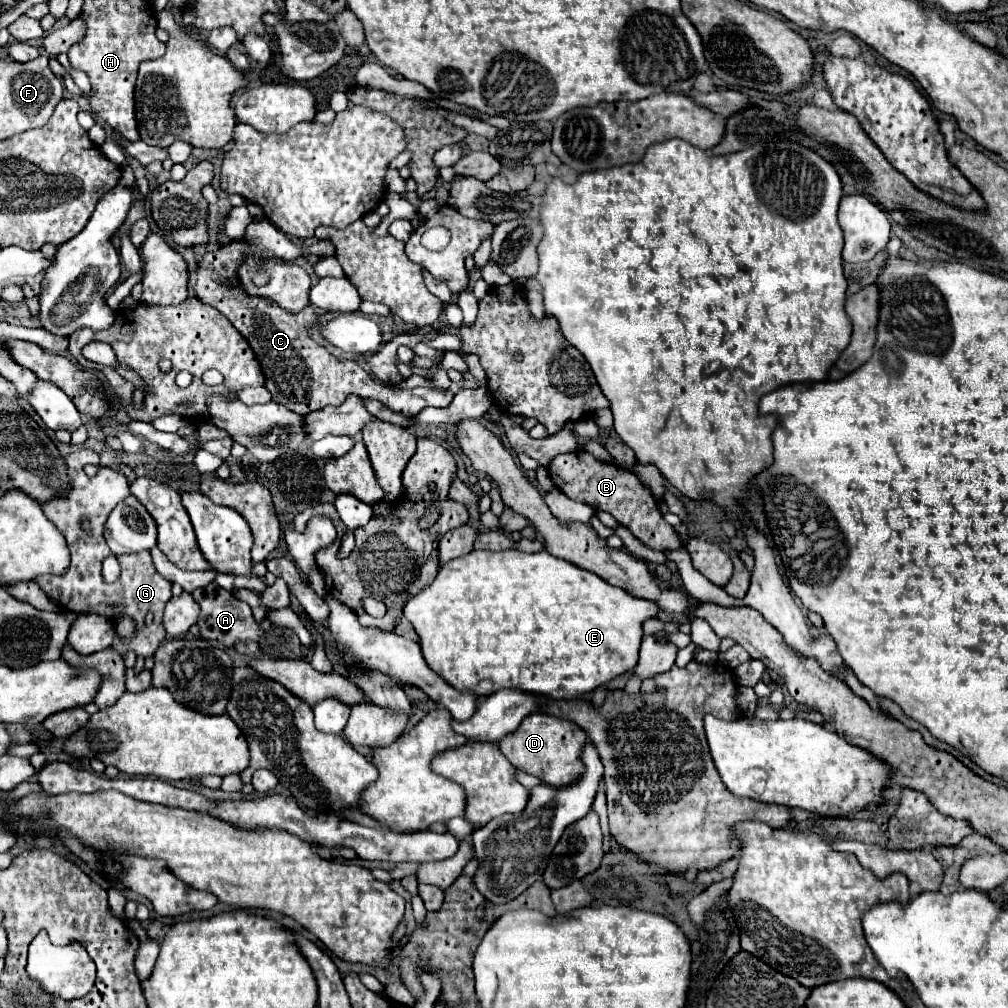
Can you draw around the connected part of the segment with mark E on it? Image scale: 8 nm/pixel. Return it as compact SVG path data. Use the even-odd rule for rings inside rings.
M544 549L538 553L472 551L444 563L430 587L404 607L406 619L420 635L426 663L458 691L474 691L480 697L500 689L522 689L552 699L576 699L592 693L610 679L632 671L638 661L644 621L658 617L658 607L646 599L628 597L622 589L556 559Z

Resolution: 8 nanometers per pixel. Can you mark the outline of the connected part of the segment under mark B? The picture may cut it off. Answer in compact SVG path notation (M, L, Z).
M576 451L576 453L558 455L550 463L548 473L554 485L562 493L566 493L574 501L592 505L592 509L600 509L600 511L614 515L614 519L620 525L628 527L634 533L634 537L638 537L646 547L656 549L656 551L668 551L668 549L682 547L680 537L674 531L674 527L664 521L654 495L640 483L640 479L632 471L622 469L614 463L600 461L592 457L588 451Z

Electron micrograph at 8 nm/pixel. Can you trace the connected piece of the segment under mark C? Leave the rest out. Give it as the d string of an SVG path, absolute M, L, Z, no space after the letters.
M234 241L212 253L206 253L198 267L196 297L214 309L218 309L240 333L248 339L254 349L262 371L266 375L266 387L270 389L276 403L288 407L290 411L304 415L326 405L340 405L348 395L370 393L370 399L378 399L396 413L416 415L424 407L448 407L452 401L452 391L438 391L432 387L396 389L386 387L376 381L354 361L336 359L324 347L320 347L310 337L310 327L316 325L316 313L306 307L300 313L286 313L282 307L272 303L272 299L250 297L240 289L236 269L240 261L250 253L250 245L244 241Z

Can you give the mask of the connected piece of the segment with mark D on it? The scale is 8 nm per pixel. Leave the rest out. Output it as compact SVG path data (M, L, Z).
M546 713L528 715L514 733L508 733L500 739L502 753L514 767L536 775L544 785L552 787L572 785L572 781L580 779L580 775L584 773L582 749L586 741L588 735L576 723Z

